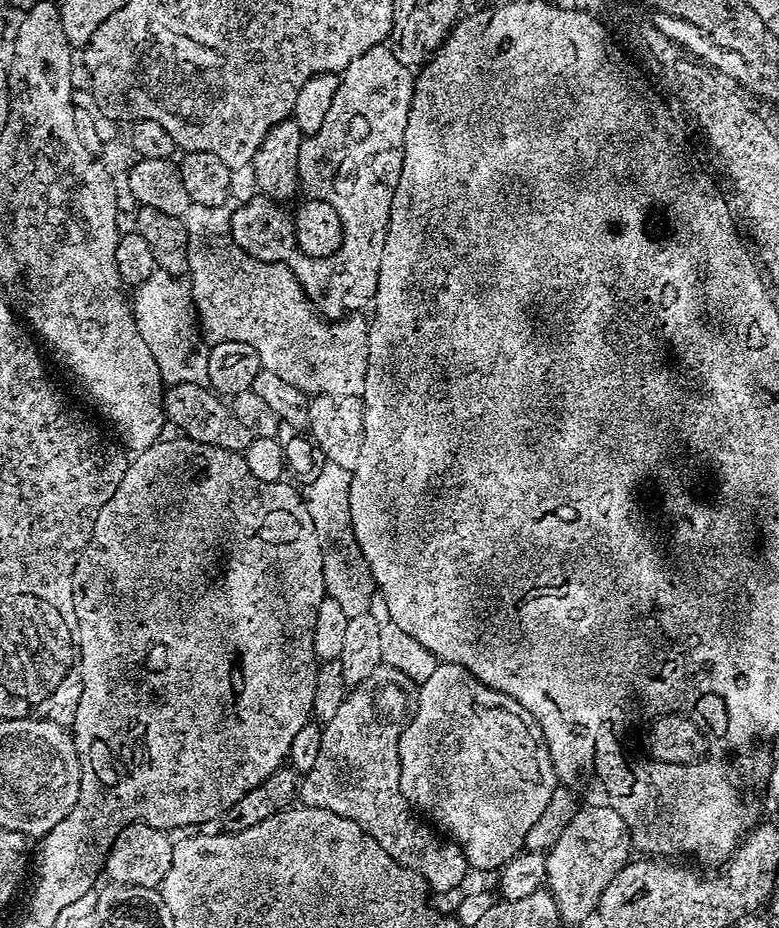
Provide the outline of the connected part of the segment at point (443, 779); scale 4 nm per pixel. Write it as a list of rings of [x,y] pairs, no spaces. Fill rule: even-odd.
[[[440,662],[430,678],[426,678],[418,684],[420,693],[415,693],[414,707],[411,709],[408,717],[408,723],[404,725],[404,733],[400,736],[398,742],[398,762],[400,763],[400,789],[408,803],[412,805],[417,813],[423,814],[445,837],[451,838],[455,844],[462,850],[466,858],[469,869],[480,872],[488,872],[503,868],[504,864],[510,859],[517,856],[524,848],[524,838],[530,832],[530,826],[538,820],[542,810],[546,810],[554,790],[558,787],[556,771],[548,758],[547,749],[537,738],[533,729],[524,722],[519,711],[507,712],[506,709],[500,709],[498,704],[502,702],[500,693],[492,688],[487,688],[485,684],[474,678],[470,670],[466,670],[461,664],[446,664]]]

